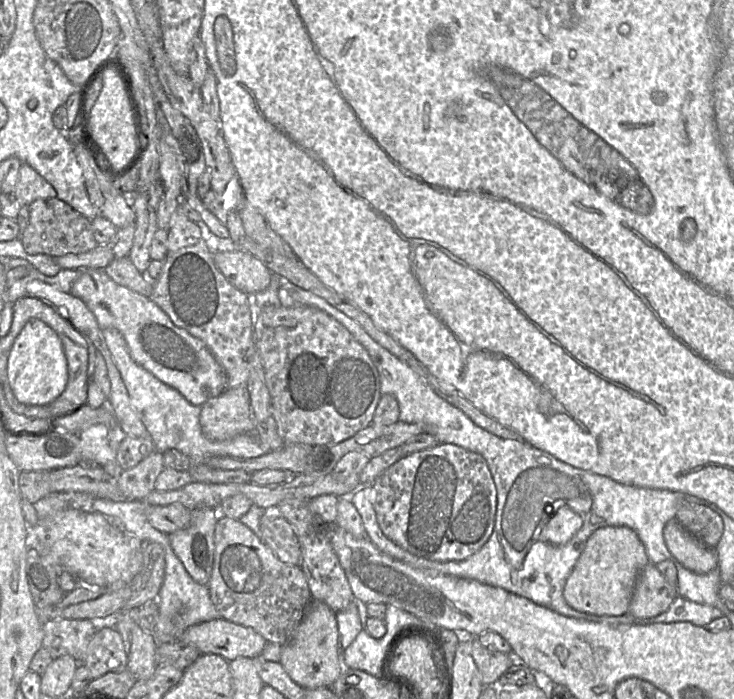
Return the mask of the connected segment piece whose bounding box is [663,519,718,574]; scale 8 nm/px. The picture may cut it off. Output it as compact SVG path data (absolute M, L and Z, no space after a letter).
M671 519L665 524L663 538L672 559L686 569L704 574L718 567L716 551L701 544L682 527L677 519Z

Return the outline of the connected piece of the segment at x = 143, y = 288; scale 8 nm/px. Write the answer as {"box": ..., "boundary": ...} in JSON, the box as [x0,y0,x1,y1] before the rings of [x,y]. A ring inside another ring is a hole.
{"box":[104,258,153,297],"boundary":[[[120,258],[105,267],[104,272],[117,284],[149,297],[153,290],[153,283],[136,269],[129,258]]]}

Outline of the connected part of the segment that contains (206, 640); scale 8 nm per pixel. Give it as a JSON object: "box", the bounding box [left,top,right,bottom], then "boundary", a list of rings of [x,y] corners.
{"box":[179,618,267,662],"boundary":[[[222,618],[190,626],[179,641],[195,646],[202,654],[219,655],[229,662],[239,657],[258,658],[267,643],[266,639],[254,629]]]}

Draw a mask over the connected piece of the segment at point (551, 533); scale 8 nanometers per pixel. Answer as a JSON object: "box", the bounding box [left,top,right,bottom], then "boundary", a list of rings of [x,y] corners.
{"box":[540,508,582,545],"boundary":[[[558,508],[543,529],[540,540],[563,545],[581,528],[582,517],[568,508]]]}

